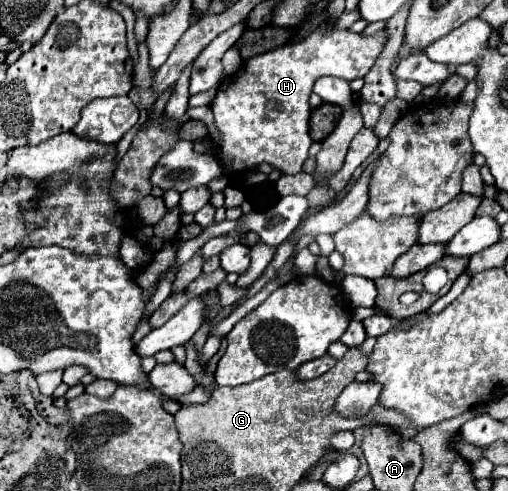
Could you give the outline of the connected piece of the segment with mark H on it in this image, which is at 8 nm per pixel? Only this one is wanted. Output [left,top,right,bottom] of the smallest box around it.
[212,23,388,175]

